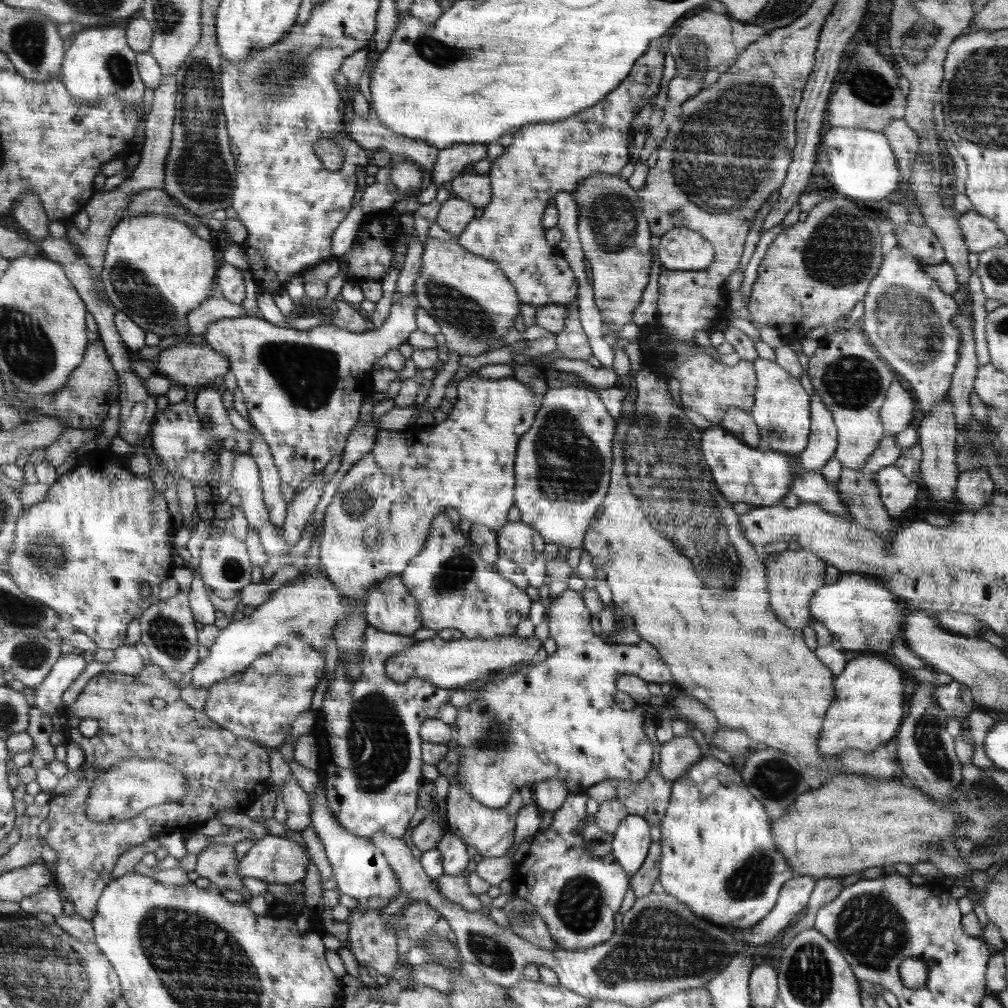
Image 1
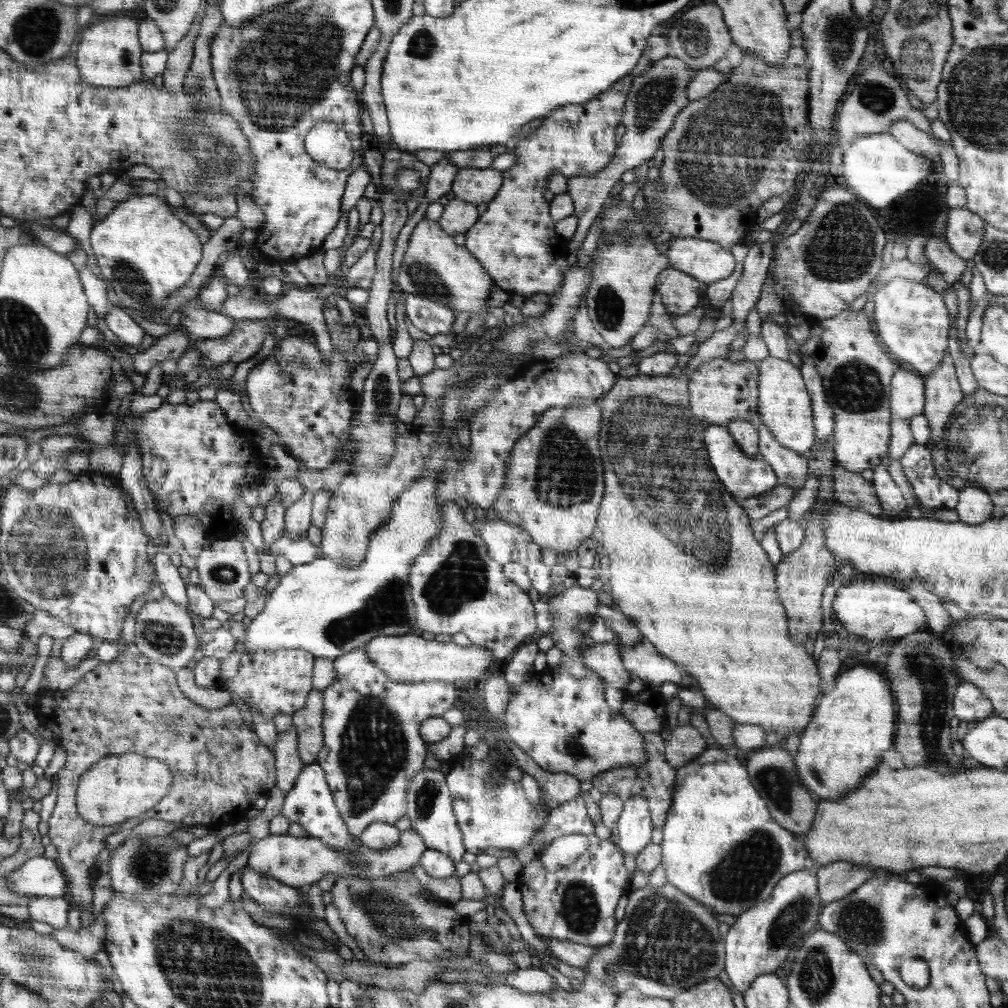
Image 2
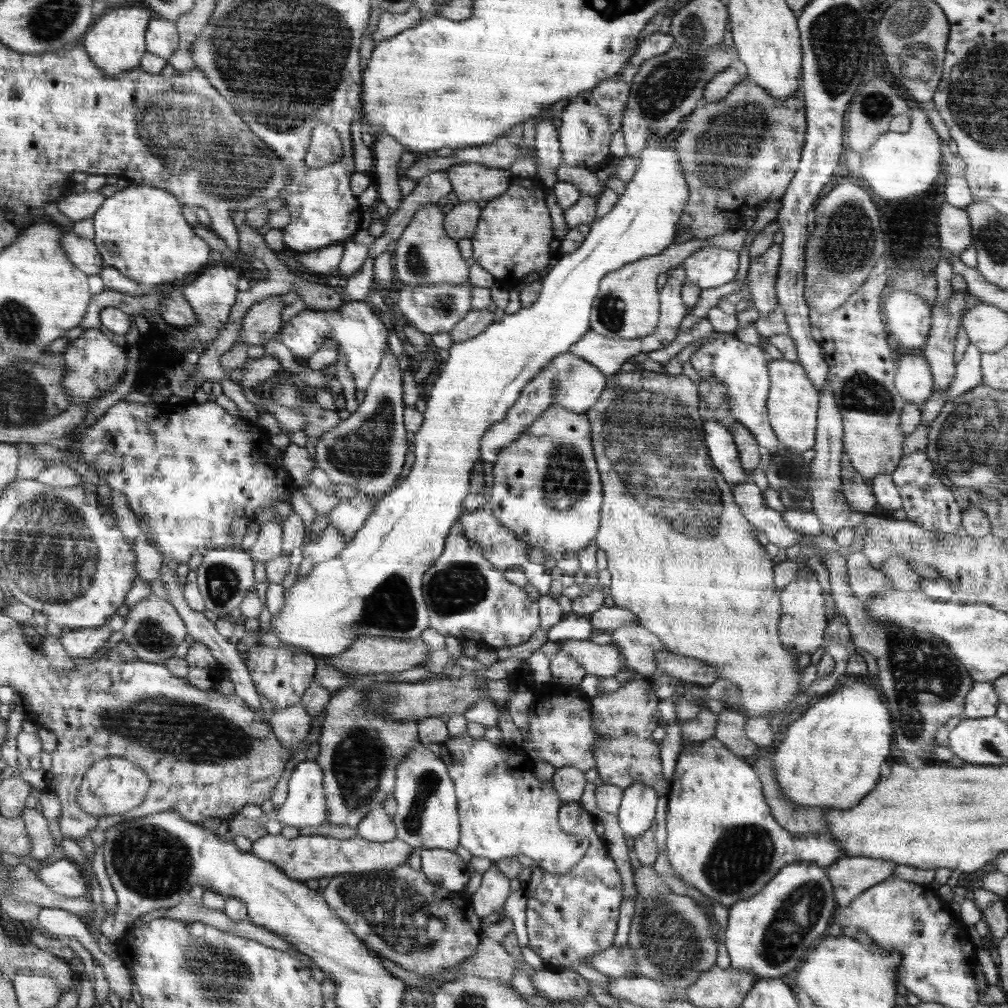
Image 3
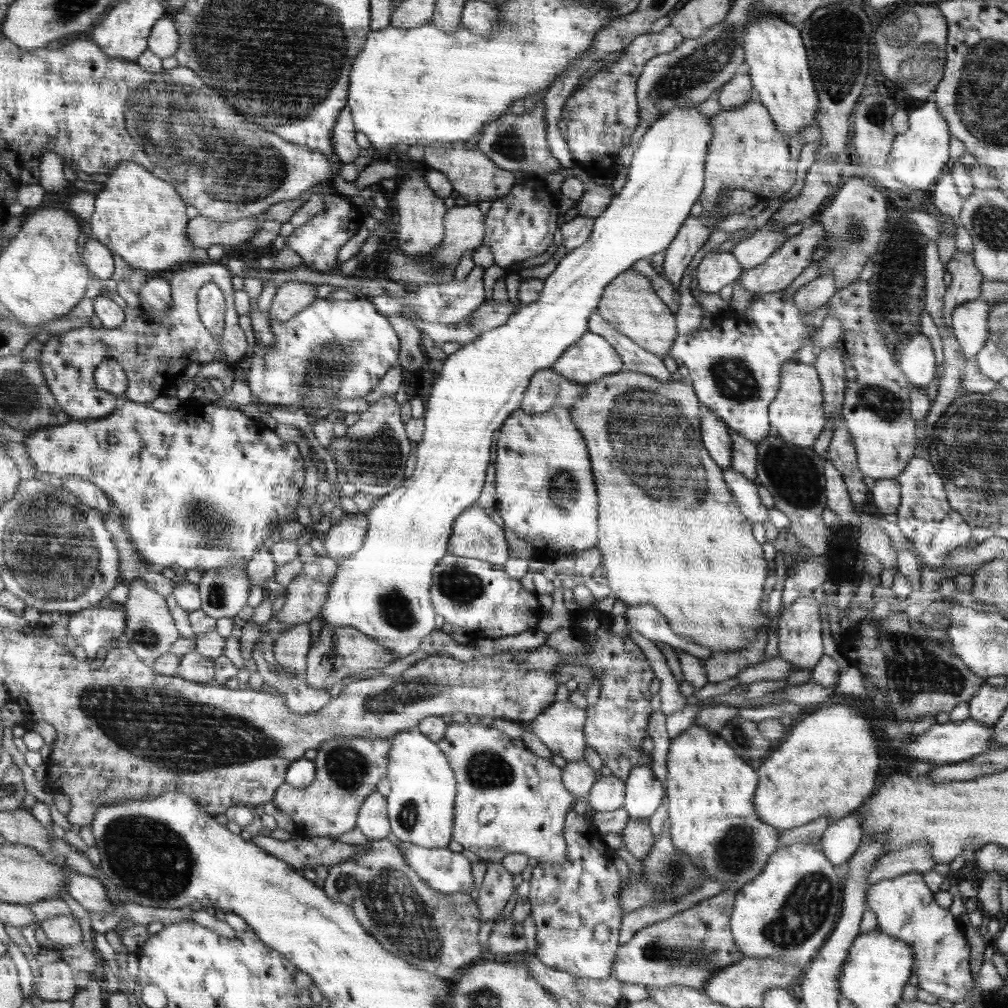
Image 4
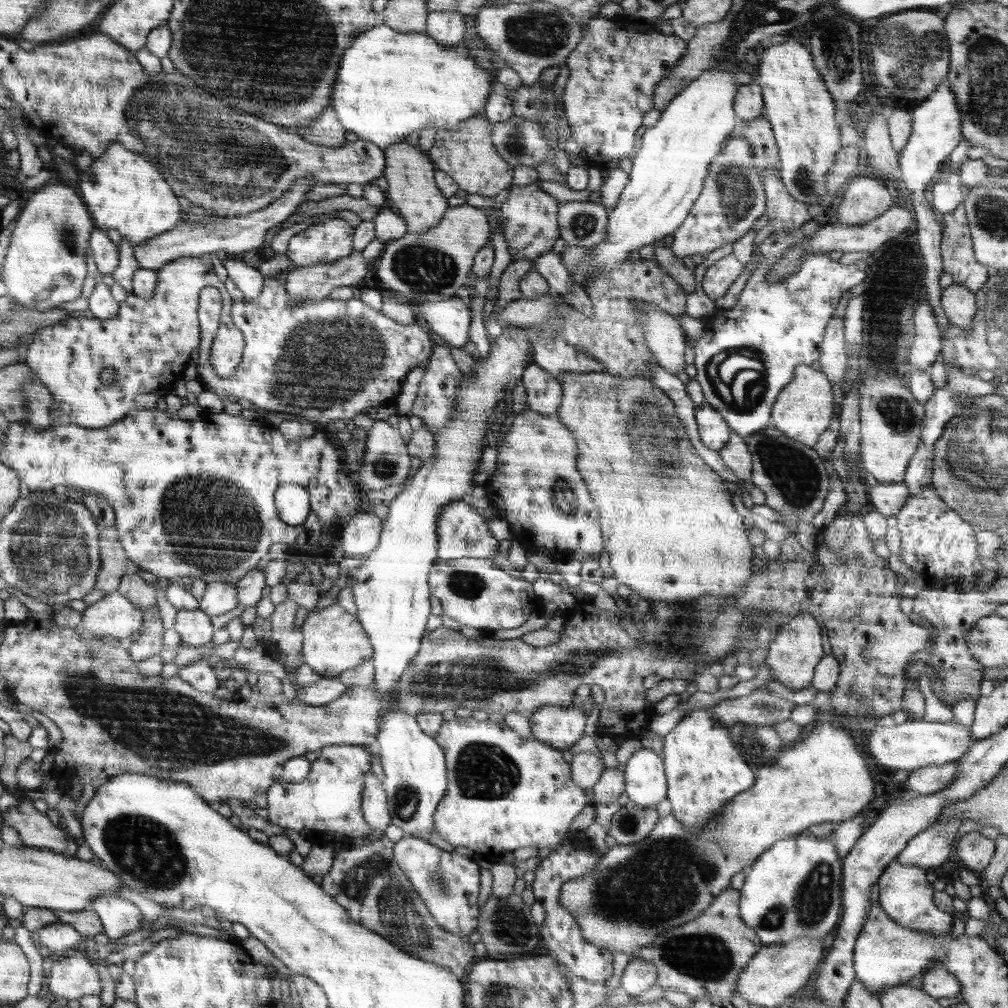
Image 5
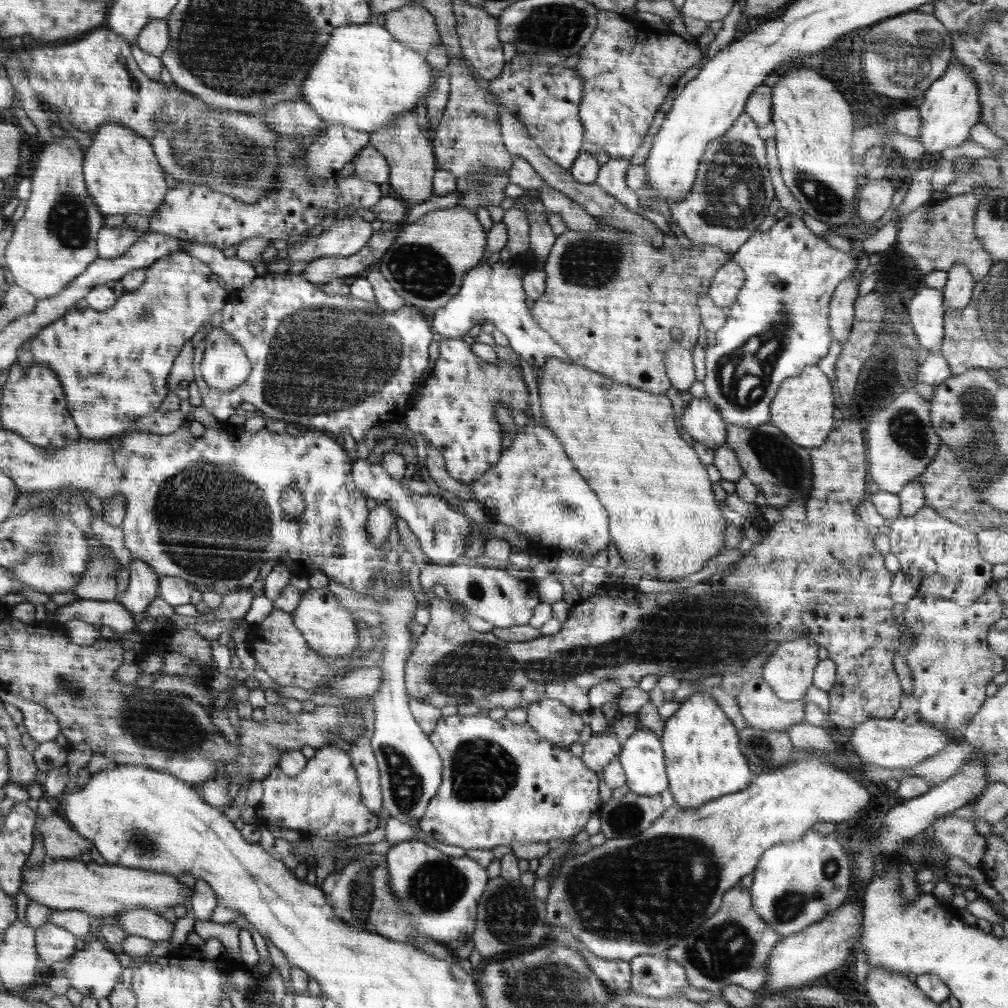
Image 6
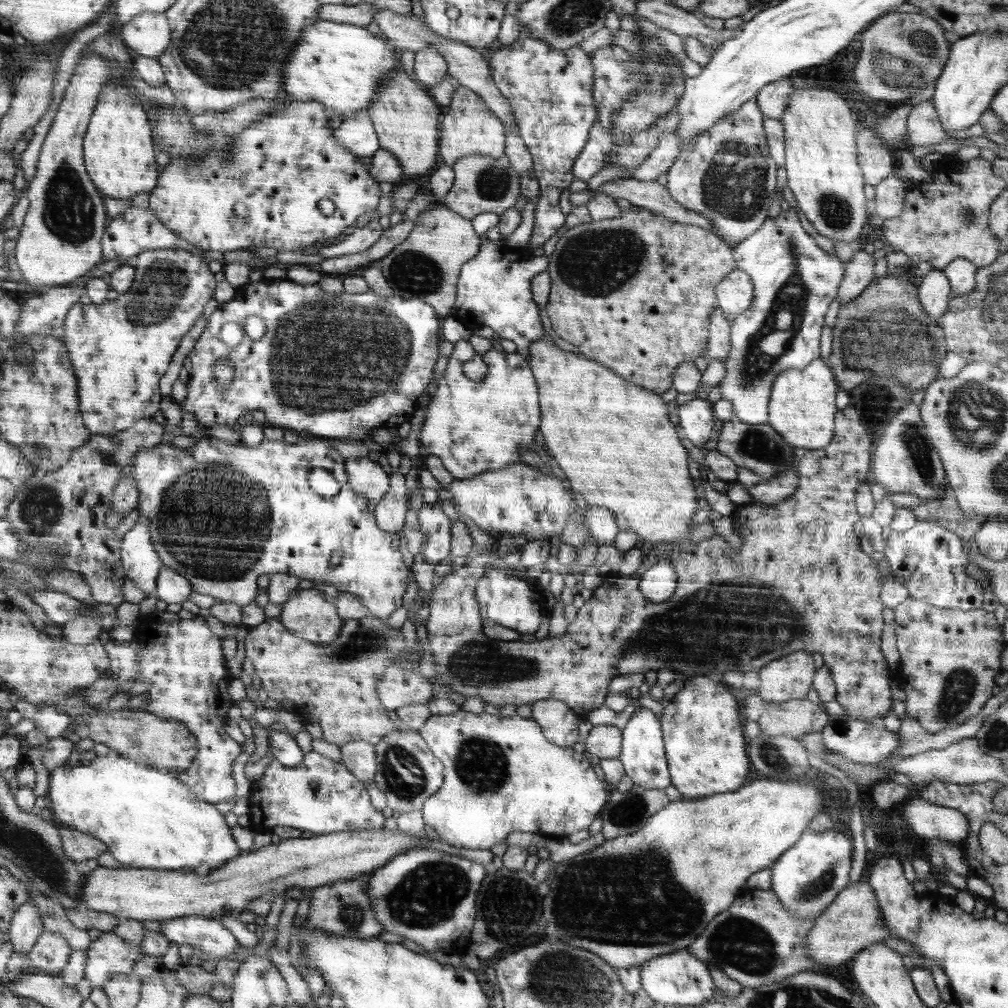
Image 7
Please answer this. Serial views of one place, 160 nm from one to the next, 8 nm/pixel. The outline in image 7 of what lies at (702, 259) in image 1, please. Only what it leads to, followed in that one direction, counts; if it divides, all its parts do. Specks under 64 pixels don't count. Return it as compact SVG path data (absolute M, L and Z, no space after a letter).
M737 268L723 278L716 289L720 310L729 317L746 312L754 300L754 283L751 275Z

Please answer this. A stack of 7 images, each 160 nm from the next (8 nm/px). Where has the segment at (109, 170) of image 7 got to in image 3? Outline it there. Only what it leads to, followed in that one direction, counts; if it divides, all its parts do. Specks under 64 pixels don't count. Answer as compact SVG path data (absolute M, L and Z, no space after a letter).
M144 183L126 186L120 192L106 198L94 214L94 239L105 266L117 268L122 274L138 281L147 292L184 283L211 257L211 248L198 237L191 223L182 216L182 203L170 192Z

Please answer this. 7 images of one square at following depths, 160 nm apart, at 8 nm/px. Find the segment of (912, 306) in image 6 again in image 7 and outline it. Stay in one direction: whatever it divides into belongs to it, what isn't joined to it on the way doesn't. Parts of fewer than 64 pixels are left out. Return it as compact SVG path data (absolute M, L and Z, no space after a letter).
M931 269L919 285L919 301L932 319L938 320L944 314L951 299L951 286L946 273L941 269Z

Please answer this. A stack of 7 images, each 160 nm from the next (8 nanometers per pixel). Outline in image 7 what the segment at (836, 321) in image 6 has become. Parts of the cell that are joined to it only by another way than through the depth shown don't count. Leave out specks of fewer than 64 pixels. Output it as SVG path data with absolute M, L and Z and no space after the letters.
M861 247L845 265L842 284L839 285L838 297L836 297L839 304L849 303L853 298L858 297L874 280L874 277L874 258Z

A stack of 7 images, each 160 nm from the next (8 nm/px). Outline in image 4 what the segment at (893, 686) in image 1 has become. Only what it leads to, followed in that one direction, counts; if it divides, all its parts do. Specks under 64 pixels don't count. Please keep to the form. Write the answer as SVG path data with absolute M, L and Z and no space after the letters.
M827 703L812 712L791 729L781 742L774 746L768 759L758 764L760 782L755 794L755 810L760 820L764 820L776 829L778 838L787 830L821 817L832 817L838 821L856 810L872 792L876 772L878 772L878 738L874 736L874 724L864 716L864 712L856 712L850 708L851 703Z

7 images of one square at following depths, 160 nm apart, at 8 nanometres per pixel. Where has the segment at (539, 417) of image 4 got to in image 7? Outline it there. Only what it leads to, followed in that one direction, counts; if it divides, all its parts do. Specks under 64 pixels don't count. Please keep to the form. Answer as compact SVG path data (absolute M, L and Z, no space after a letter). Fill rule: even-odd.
M522 460L518 462L513 462L510 466L507 466L504 469L500 470L492 470L487 473L479 474L474 478L470 479L455 479L448 486L449 492L451 494L450 498L455 502L460 508L460 512L464 514L464 516L468 516L478 528L486 531L487 533L492 533L494 535L499 535L502 533L510 533L514 535L526 535L528 541L536 541L536 540L550 540L550 538L554 535L560 535L562 538L562 532L564 532L564 527L566 526L566 521L569 519L569 516L575 511L575 498L577 494L573 491L575 496L572 496L572 491L566 491L561 481L555 477L552 473L548 475L548 473L539 473L534 467L526 464ZM589 505L585 512L586 530L592 534L598 546L613 545L619 535L618 519L607 508Z

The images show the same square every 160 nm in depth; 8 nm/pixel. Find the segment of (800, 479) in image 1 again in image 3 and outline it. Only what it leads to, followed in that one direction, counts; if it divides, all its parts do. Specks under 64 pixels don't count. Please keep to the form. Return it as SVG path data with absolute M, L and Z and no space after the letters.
M725 332L718 334L716 340L702 344L689 357L690 364L701 378L718 378L727 386L727 404L731 406L728 421L743 423L748 430L758 439L760 452L770 456L776 453L785 453L787 449L779 442L778 436L774 434L767 415L767 398L771 387L769 377L770 357L758 345L749 344L727 335Z

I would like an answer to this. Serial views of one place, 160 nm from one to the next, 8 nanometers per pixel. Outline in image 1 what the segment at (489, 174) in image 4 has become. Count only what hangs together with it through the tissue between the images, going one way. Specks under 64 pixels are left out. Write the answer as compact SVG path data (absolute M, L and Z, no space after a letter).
M465 171L451 181L452 195L484 208L492 202L491 178L485 174Z

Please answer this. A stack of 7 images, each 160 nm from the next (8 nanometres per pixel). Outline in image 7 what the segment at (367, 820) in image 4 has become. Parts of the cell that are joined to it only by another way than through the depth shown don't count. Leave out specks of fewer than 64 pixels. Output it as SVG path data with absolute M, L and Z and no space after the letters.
M353 740L342 745L340 748L342 761L351 770L356 778L361 781L375 777L377 762L375 761L375 745L366 742L366 740Z

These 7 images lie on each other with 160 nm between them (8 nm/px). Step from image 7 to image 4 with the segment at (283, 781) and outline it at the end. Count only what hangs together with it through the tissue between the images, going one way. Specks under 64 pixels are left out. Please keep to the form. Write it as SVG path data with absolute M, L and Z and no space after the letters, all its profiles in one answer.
M391 737L332 738L317 748L314 780L302 788L294 788L285 782L279 786L273 798L274 804L290 816L297 836L337 839L340 834L358 826L363 802L376 792L378 782L387 776L390 750Z

